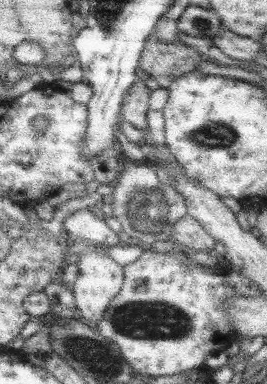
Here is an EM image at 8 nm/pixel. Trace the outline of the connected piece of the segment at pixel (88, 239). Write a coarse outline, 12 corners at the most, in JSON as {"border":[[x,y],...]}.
{"border":[[79,208],[65,216],[69,237],[94,246],[125,241],[106,221]]}

